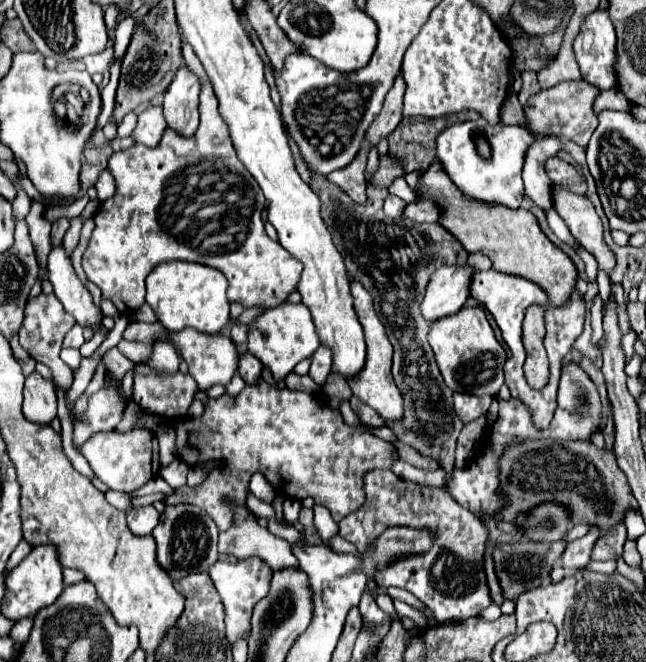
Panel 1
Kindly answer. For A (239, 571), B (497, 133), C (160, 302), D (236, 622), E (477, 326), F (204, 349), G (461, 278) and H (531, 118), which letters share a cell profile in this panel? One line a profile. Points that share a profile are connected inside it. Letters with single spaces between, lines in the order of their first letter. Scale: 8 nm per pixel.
A D
B
C
E
F
G
H

